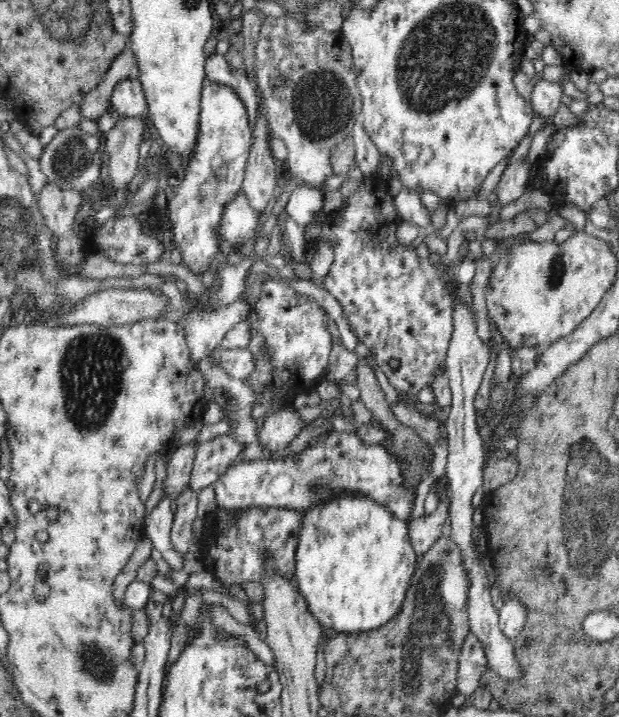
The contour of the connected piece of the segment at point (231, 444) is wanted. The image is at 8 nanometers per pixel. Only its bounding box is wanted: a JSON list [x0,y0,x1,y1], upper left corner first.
[189,435,244,492]

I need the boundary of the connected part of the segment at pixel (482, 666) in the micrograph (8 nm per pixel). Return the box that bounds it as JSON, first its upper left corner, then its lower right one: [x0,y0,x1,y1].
[457,631,488,696]

